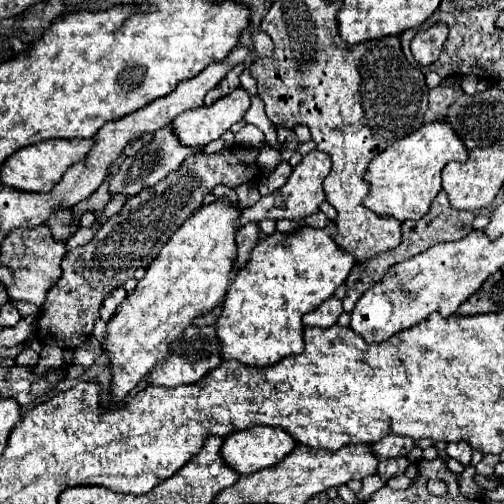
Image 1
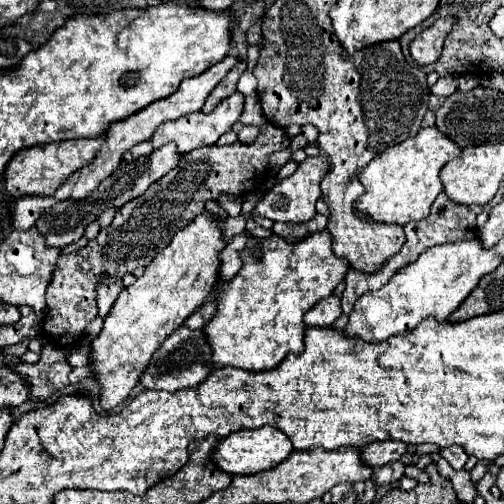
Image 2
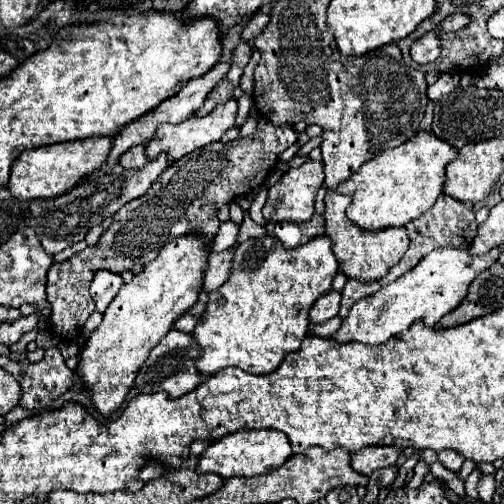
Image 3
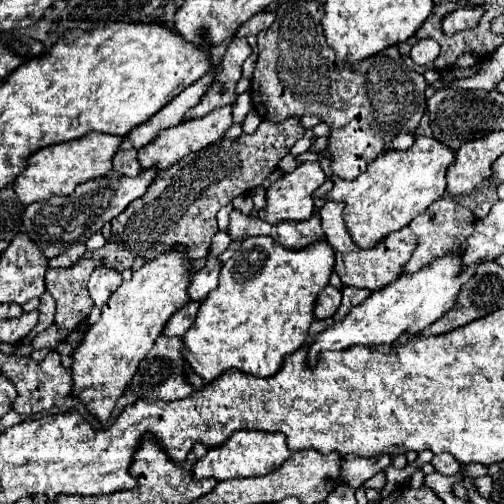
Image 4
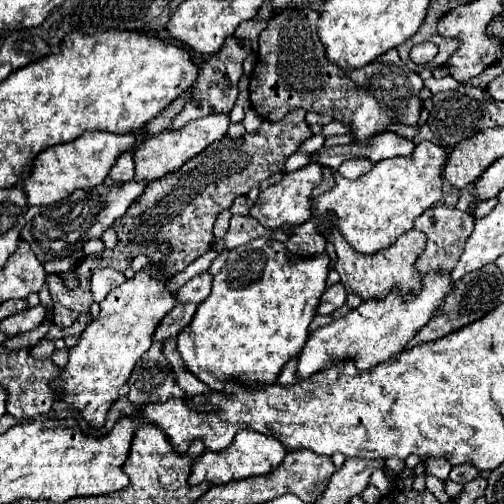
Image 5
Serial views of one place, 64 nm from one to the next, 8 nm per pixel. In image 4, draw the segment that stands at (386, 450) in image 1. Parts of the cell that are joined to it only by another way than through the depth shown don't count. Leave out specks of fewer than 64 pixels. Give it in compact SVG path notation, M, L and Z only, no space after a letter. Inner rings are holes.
M380 454L374 458L360 458L360 456L344 456L342 470L340 470L340 484L350 488L362 488L362 484L372 478L376 472L382 472L386 466L390 466L392 456Z

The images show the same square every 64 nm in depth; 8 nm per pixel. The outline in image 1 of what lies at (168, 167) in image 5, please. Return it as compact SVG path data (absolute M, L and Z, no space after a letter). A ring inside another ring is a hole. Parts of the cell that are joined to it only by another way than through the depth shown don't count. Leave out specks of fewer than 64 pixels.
M236 88L212 106L182 112L170 122L170 128L176 132L176 138L180 138L180 144L202 148L212 140L218 140L226 130L230 130L232 124L240 122L248 106L250 94L242 88Z

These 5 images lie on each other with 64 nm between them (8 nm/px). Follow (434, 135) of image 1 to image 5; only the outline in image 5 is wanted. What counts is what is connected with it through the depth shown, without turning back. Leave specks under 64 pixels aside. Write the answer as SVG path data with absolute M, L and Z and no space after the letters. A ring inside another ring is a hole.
M422 142L414 148L412 156L396 156L396 158L386 158L374 164L374 168L356 178L356 180L348 180L348 178L340 178L336 172L336 186L330 188L328 192L324 192L322 196L312 198L312 216L318 220L316 230L326 236L330 230L338 230L348 244L360 252L360 254L374 254L380 250L386 250L390 244L396 242L396 238L408 230L414 228L414 220L430 206L434 206L436 202L440 202L442 198L442 168L446 162L446 152L432 144L432 142ZM328 212L334 214L332 220L328 220Z

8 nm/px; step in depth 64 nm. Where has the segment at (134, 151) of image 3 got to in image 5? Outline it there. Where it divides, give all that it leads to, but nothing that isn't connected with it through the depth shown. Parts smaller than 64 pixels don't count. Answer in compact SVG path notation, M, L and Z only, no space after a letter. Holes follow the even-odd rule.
M126 152L120 156L120 160L112 166L108 180L104 180L106 186L114 186L114 184L124 184L130 182L134 178L134 160L132 160L132 152Z

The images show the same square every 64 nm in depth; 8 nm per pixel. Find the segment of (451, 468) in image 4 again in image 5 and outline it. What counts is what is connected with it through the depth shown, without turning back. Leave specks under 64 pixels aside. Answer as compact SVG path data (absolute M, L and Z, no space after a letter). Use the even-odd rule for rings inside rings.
M426 458L424 468L426 468L426 476L432 474L440 480L446 480L452 466L450 466L450 462L446 462L446 458Z

